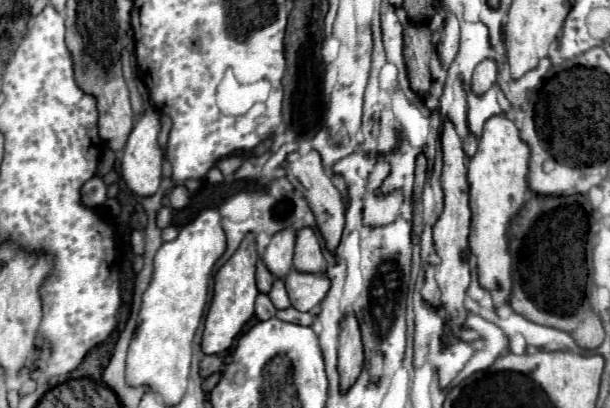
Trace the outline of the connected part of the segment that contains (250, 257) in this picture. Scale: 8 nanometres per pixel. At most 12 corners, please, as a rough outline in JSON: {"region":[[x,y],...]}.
{"region":[[255,235],[219,267],[203,353],[227,351],[253,317]]}

